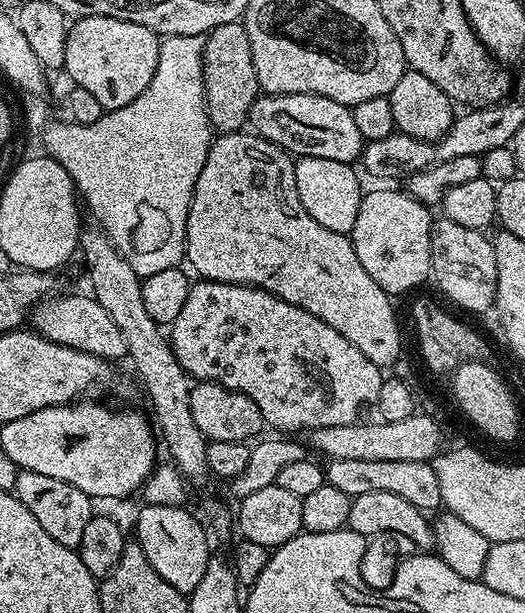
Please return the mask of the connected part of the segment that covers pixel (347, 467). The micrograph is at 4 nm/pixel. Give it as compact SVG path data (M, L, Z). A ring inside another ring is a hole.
M332 459L325 467L325 481L333 485L333 489L341 489L341 493L352 497L361 493L397 493L397 497L405 497L409 505L424 513L435 513L443 507L441 484L437 482L435 464L431 461Z

